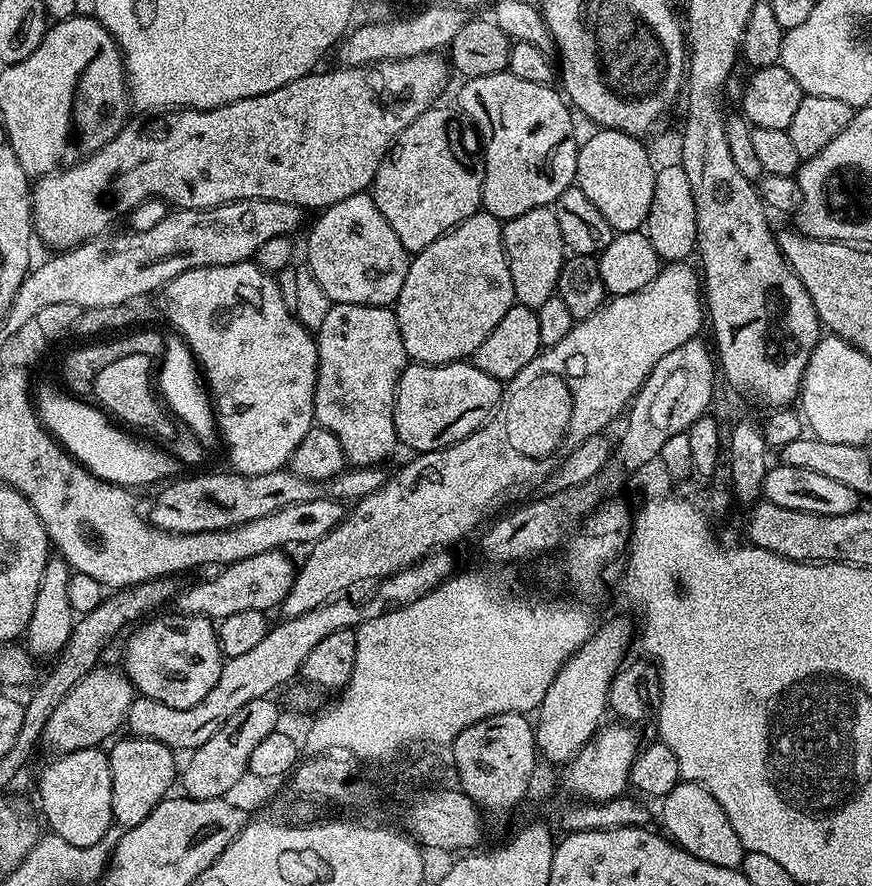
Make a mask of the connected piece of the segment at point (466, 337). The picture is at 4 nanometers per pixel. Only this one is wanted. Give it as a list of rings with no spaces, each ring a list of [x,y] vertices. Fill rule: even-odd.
[[[481,210],[409,259],[406,282],[402,282],[394,311],[409,361],[417,364],[455,364],[472,357],[474,350],[490,338],[494,326],[502,322],[506,310],[510,310],[515,303],[514,282],[510,282],[510,266],[504,253],[502,222]]]

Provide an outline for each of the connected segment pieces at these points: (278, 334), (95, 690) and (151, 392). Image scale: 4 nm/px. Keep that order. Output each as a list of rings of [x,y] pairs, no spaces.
[[[252,260],[222,266],[202,266],[178,274],[162,289],[164,312],[196,357],[214,401],[219,435],[228,447],[231,471],[241,476],[281,471],[306,438],[316,415],[314,394],[318,374],[315,335],[296,317],[284,299],[277,277]]]
[[[97,666],[82,677],[78,686],[74,686],[74,690],[70,690],[58,706],[54,706],[54,714],[50,714],[50,722],[46,722],[42,733],[43,743],[48,743],[56,754],[100,748],[103,740],[111,741],[117,735],[115,732],[127,721],[133,699],[132,684],[119,667]]]
[[[131,354],[118,362],[110,362],[92,381],[92,392],[96,396],[95,403],[117,421],[125,420],[136,428],[145,428],[148,432],[157,432],[160,436],[165,435],[164,437],[173,431],[174,425],[168,421],[169,409],[162,403],[154,387],[153,357]]]

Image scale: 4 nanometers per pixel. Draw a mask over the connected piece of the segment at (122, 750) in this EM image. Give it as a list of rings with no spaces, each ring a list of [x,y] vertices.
[[[141,736],[127,739],[117,739],[111,745],[113,748],[107,749],[112,783],[112,819],[121,829],[133,828],[138,826],[138,822],[143,822],[150,810],[154,810],[154,806],[161,804],[173,791],[172,783],[178,780],[177,753],[173,749]]]

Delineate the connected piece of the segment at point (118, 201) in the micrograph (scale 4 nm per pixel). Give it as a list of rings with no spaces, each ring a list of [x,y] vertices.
[[[441,56],[383,60],[360,68],[335,66],[329,72],[317,71],[273,92],[226,106],[160,110],[145,115],[145,120],[129,119],[122,131],[98,151],[61,167],[59,172],[39,177],[31,185],[35,235],[39,243],[41,240],[49,244],[52,250],[76,248],[107,233],[119,212],[128,212],[156,195],[180,210],[217,208],[235,200],[273,200],[297,204],[302,210],[323,210],[334,202],[342,202],[342,198],[368,192],[378,166],[402,130],[433,107],[443,94],[450,64]]]

